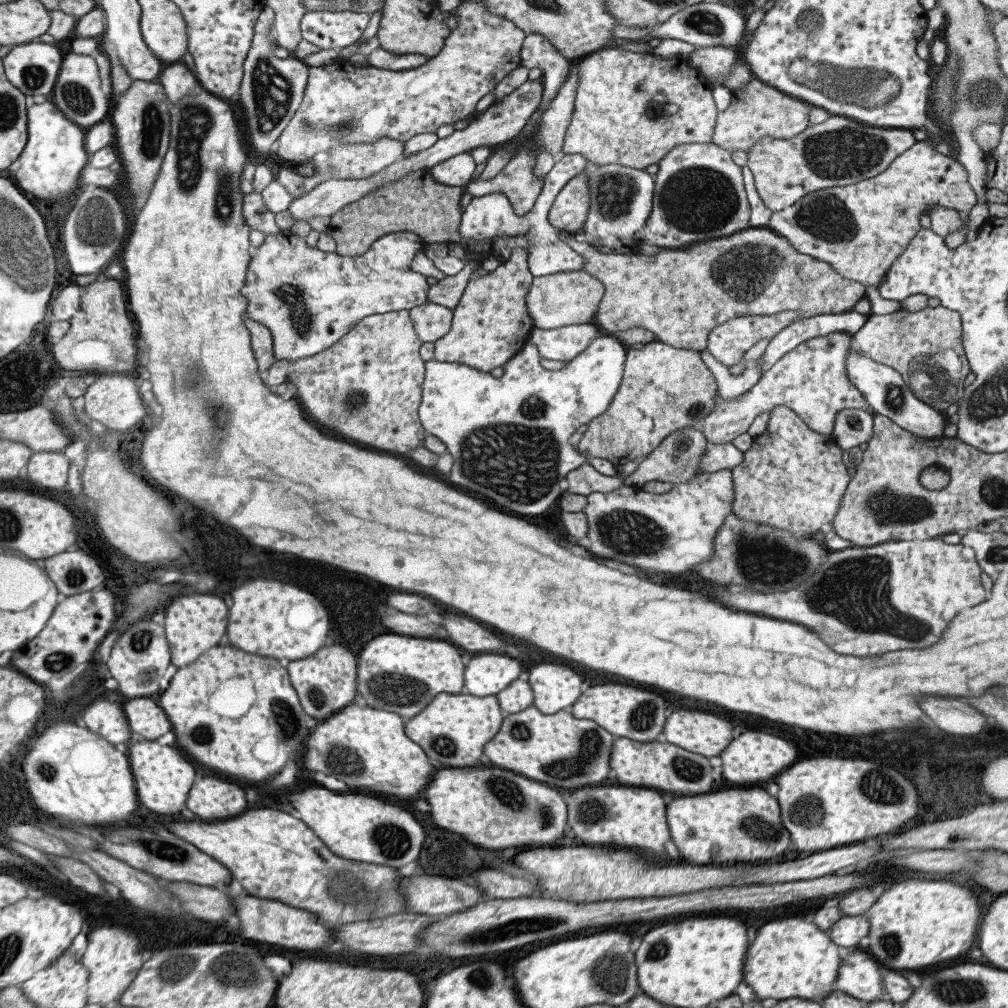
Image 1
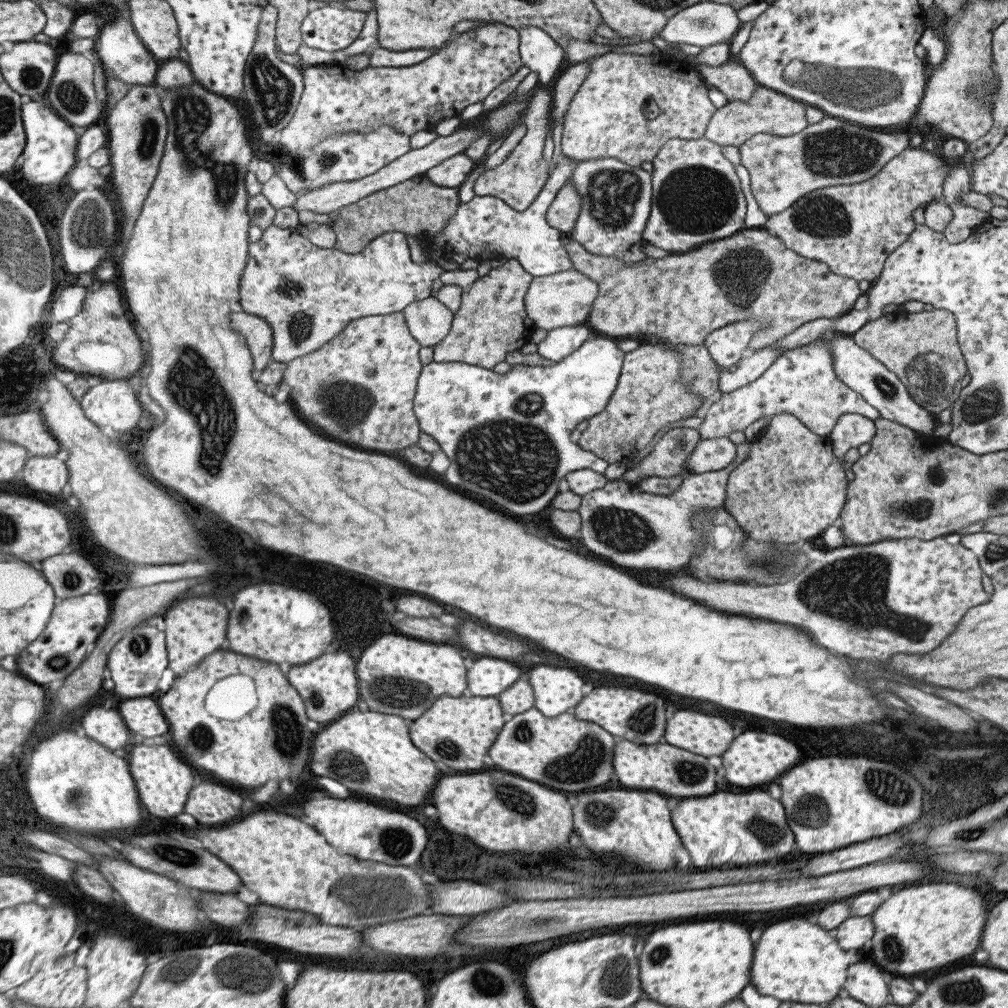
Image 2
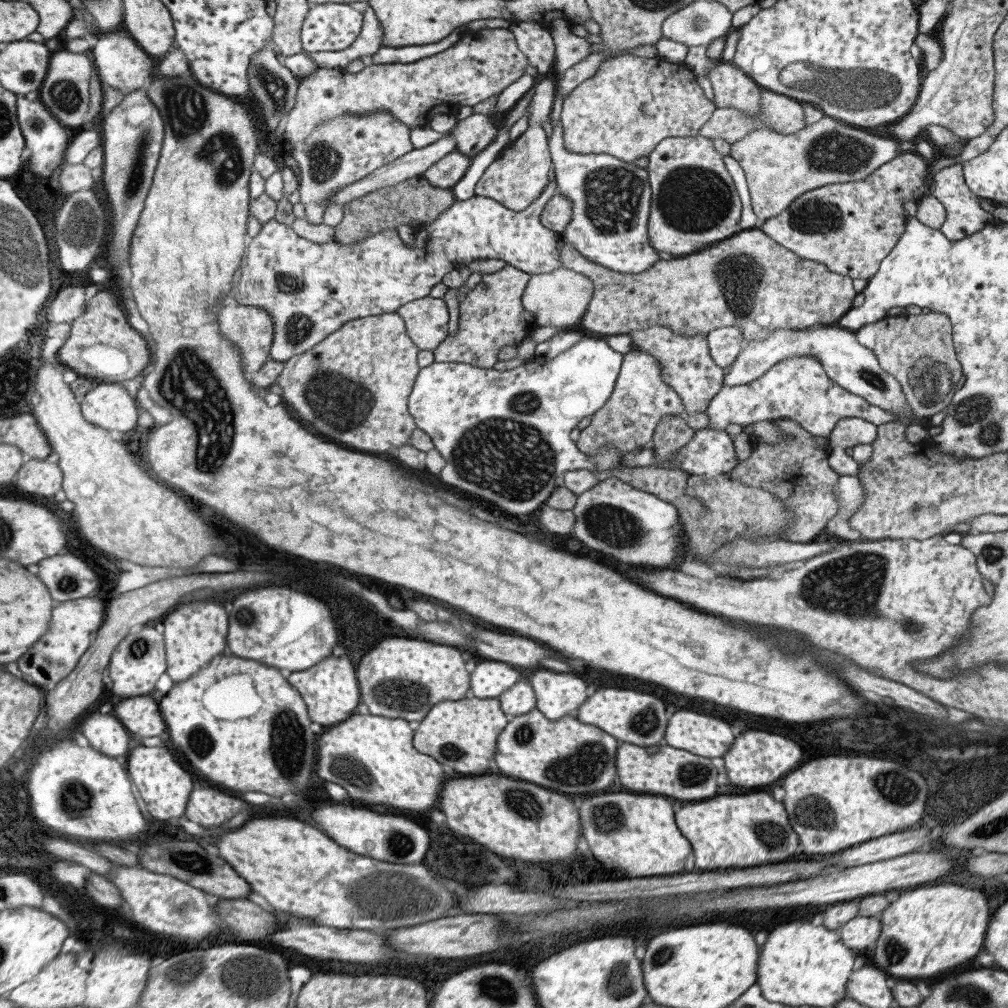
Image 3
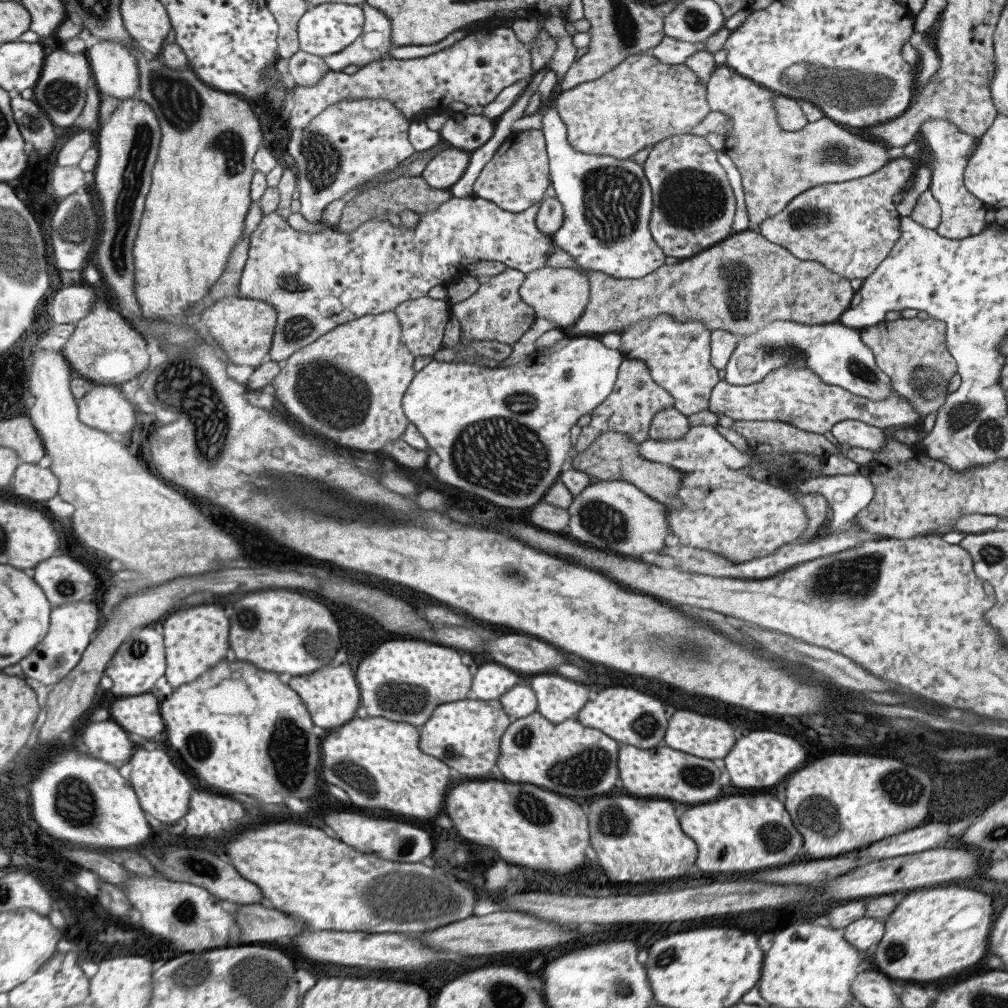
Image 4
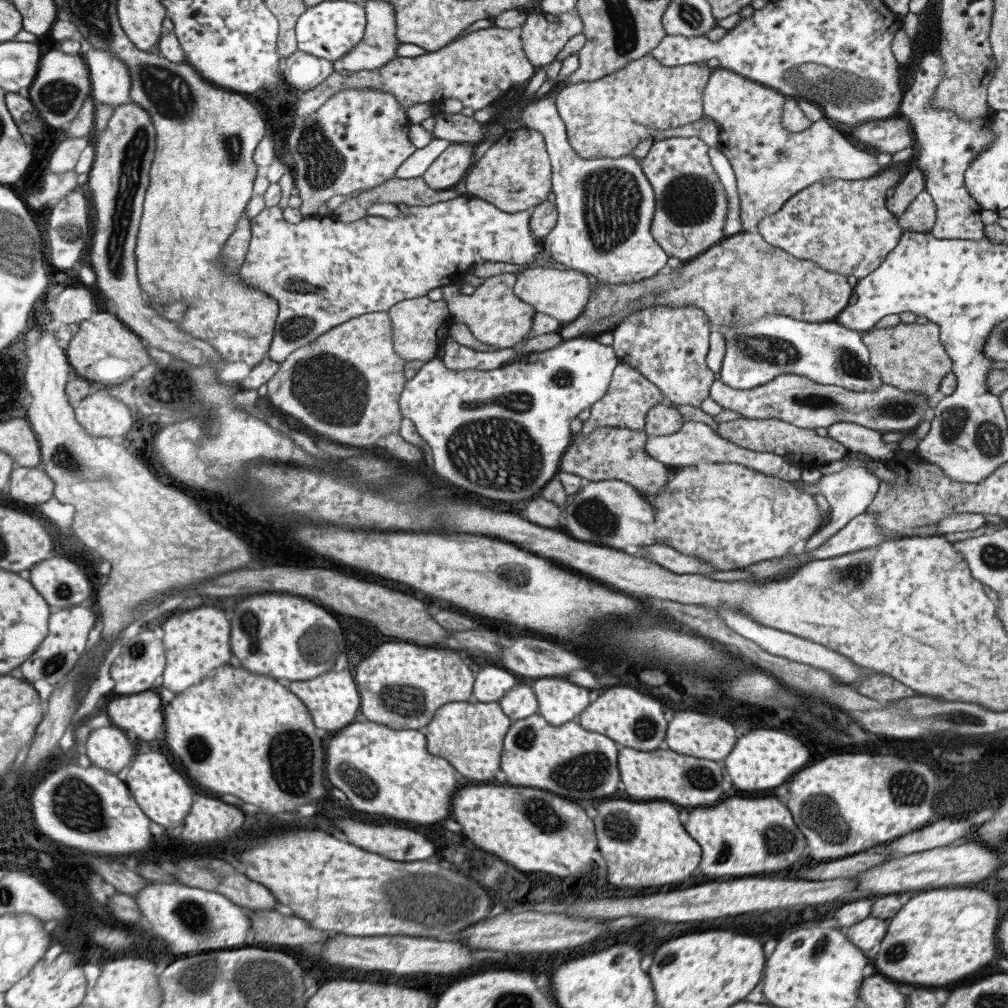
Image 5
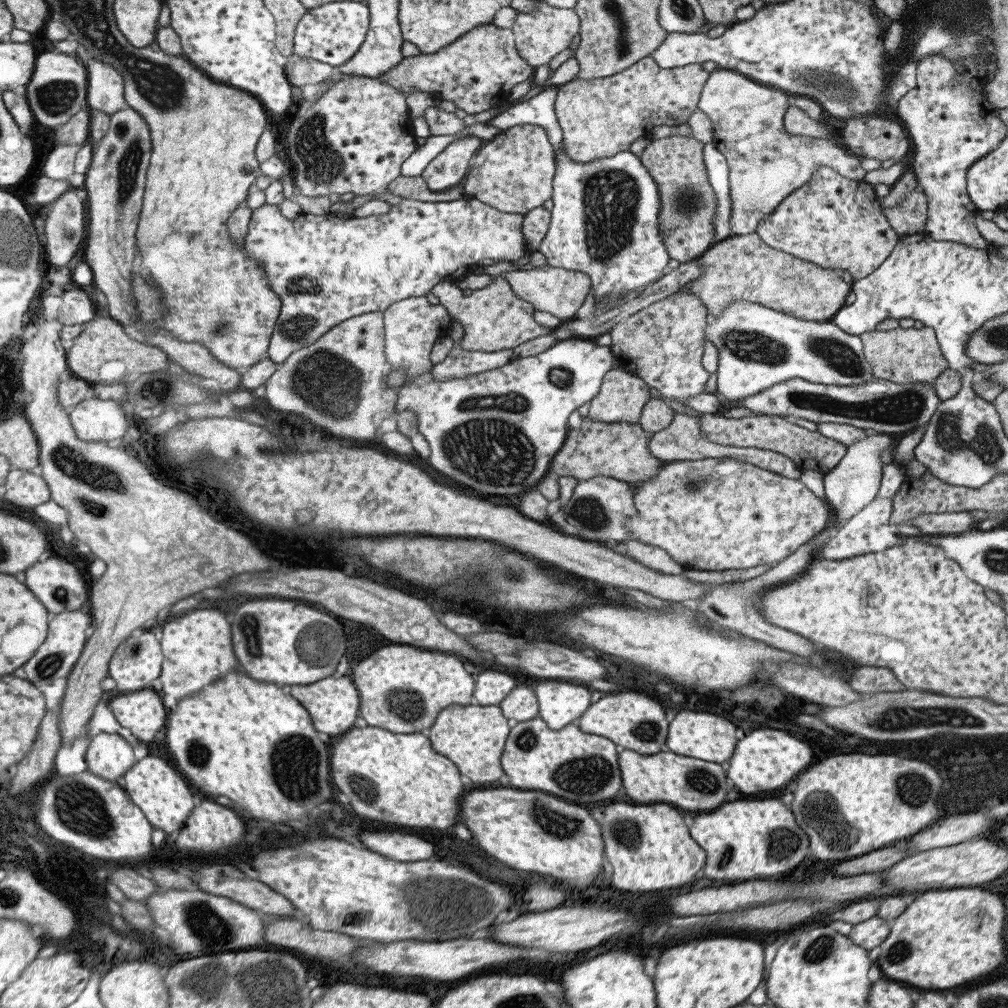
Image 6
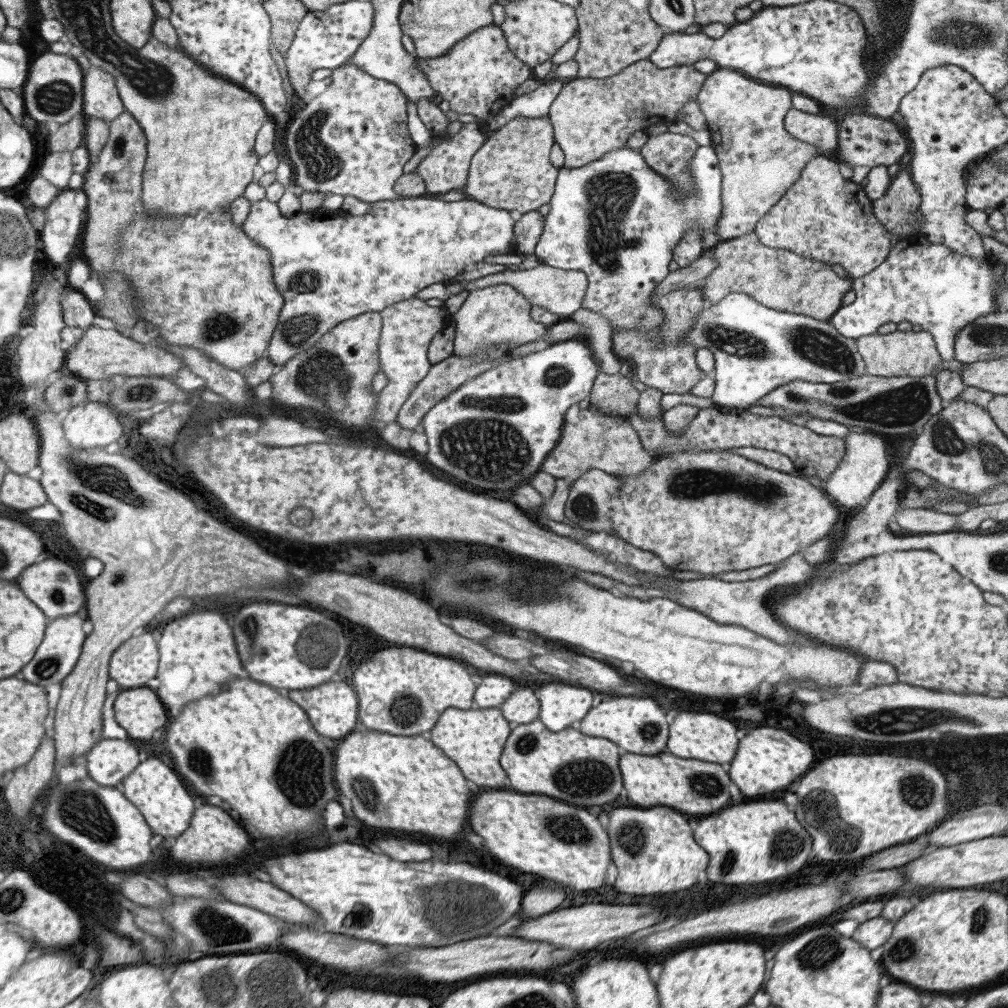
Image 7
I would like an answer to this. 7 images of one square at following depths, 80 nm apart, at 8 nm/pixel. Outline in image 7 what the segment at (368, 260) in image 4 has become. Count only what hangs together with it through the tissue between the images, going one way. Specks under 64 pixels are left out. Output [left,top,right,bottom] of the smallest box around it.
[241,196,516,365]

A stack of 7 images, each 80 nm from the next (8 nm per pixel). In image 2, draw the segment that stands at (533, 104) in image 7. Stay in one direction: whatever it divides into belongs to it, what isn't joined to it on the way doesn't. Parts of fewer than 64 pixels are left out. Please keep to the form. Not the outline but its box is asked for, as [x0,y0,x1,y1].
[566,158,652,265]

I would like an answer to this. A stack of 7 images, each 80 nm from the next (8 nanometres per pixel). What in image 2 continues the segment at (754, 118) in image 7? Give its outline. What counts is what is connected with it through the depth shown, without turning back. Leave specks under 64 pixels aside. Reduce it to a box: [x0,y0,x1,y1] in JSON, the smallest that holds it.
[695,63,909,217]

